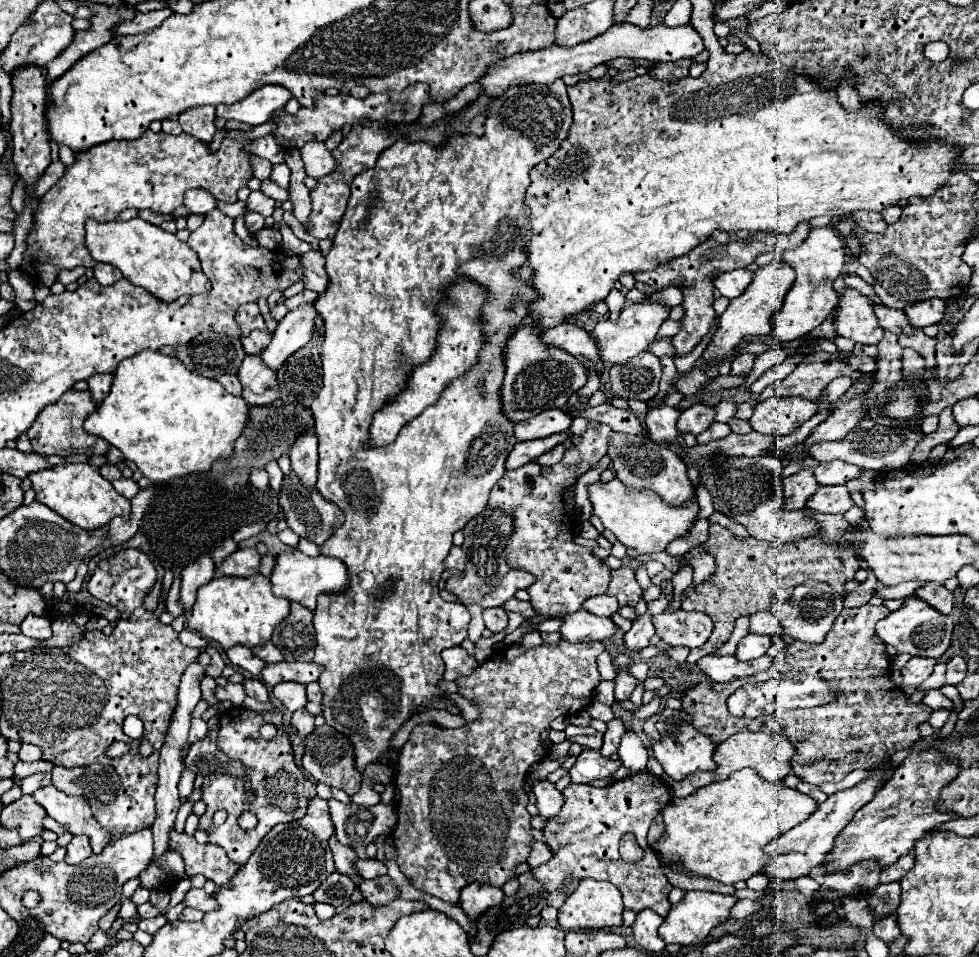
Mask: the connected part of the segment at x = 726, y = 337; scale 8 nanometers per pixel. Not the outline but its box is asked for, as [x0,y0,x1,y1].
[702,258,796,364]

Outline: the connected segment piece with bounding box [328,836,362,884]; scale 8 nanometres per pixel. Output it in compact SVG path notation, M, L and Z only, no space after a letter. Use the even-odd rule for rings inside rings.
M330 836L330 838L328 838L328 846L330 846L332 854L334 854L336 870L342 872L342 874L346 874L348 878L352 878L354 884L360 884L362 878L360 878L360 876L354 876L354 860L356 860L356 854L354 854L350 848L342 846L342 844L336 840L336 836Z

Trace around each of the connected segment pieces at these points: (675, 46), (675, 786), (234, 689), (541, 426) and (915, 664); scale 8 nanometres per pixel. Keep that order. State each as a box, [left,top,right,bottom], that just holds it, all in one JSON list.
[[478,24,704,98],[660,732,794,798],[216,684,246,706],[514,408,572,440],[902,658,938,684]]

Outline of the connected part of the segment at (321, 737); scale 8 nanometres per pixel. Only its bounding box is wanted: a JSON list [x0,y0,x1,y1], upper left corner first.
[302,724,362,796]

